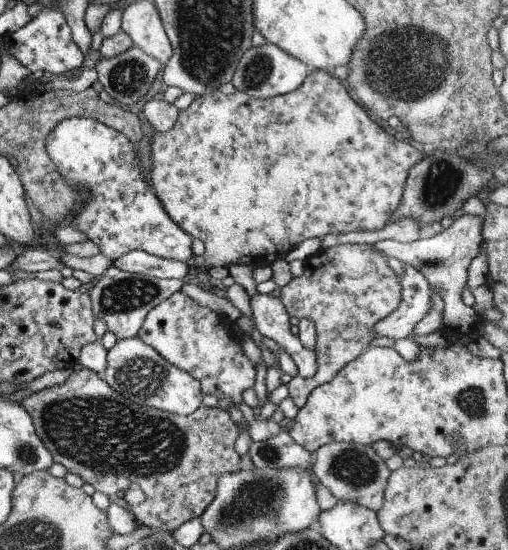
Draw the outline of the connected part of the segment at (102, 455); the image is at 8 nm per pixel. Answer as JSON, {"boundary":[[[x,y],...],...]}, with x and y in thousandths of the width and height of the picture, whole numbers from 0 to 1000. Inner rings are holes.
{"boundary":[[[154,667],[152,671],[146,671],[122,698],[104,700],[96,705],[71,711],[41,727],[39,735],[45,740],[45,745],[51,745],[53,753],[59,756],[69,789],[77,795],[83,809],[96,820],[102,840],[120,844],[120,847],[128,849],[132,858],[152,862],[163,878],[171,876],[171,880],[179,880],[187,893],[211,898],[217,915],[236,916],[236,920],[242,920],[250,931],[258,931],[268,955],[281,955],[293,962],[335,967],[344,964],[344,960],[352,960],[356,953],[376,944],[390,944],[400,933],[400,927],[404,927],[411,918],[411,913],[419,909],[419,902],[423,902],[423,876],[427,876],[431,862],[465,858],[470,853],[467,840],[470,840],[472,831],[459,816],[459,807],[469,793],[467,776],[455,765],[447,747],[423,740],[407,742],[398,736],[382,749],[376,749],[370,756],[350,756],[348,753],[335,753],[333,749],[307,745],[305,742],[280,740],[246,727],[240,720],[234,720],[234,716],[215,705],[215,700],[199,687],[199,684],[173,669]],[[262,876],[274,884],[278,895],[281,895],[285,902],[283,911],[274,913],[274,916],[266,920],[254,918],[242,909],[246,891],[250,891],[254,880],[262,880]]]}

